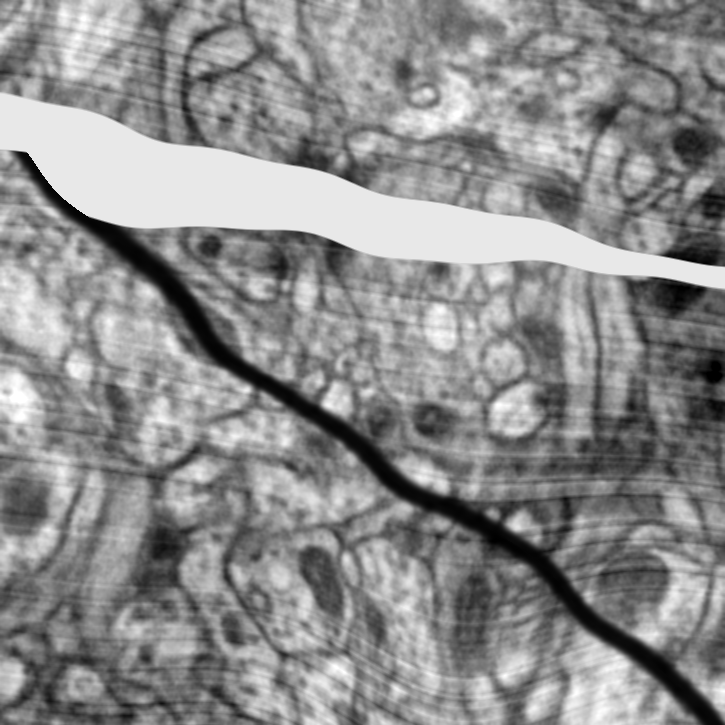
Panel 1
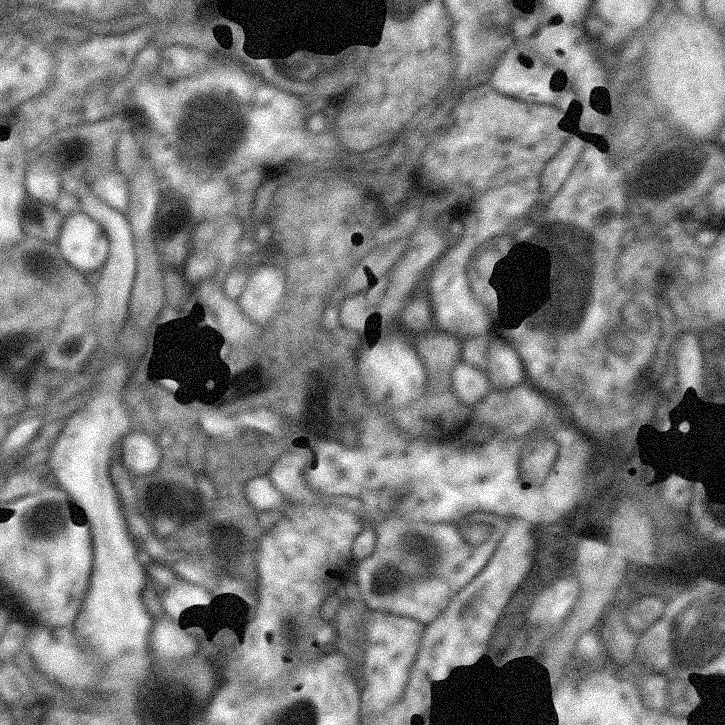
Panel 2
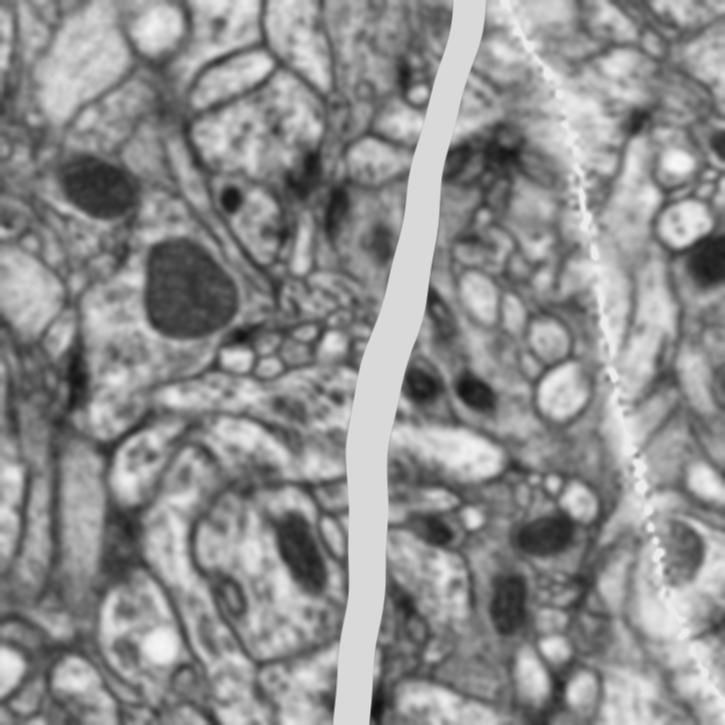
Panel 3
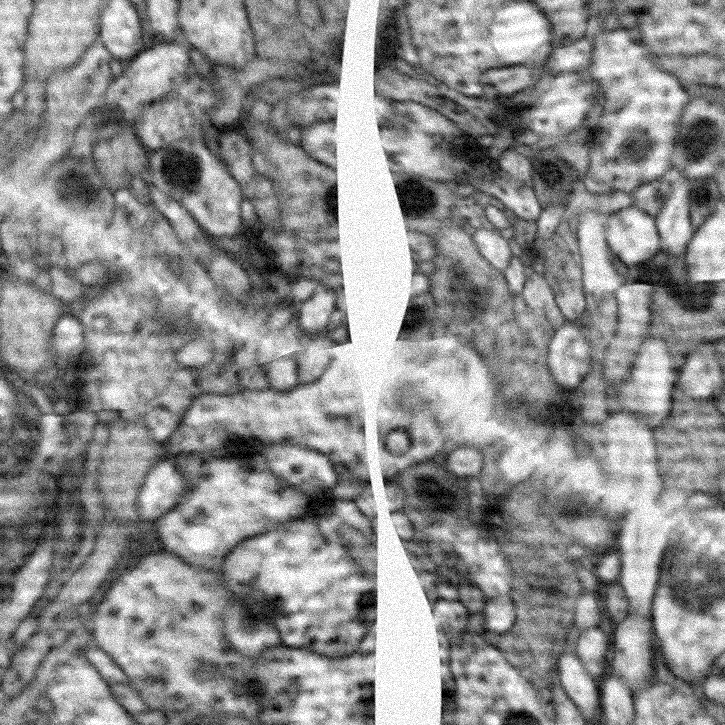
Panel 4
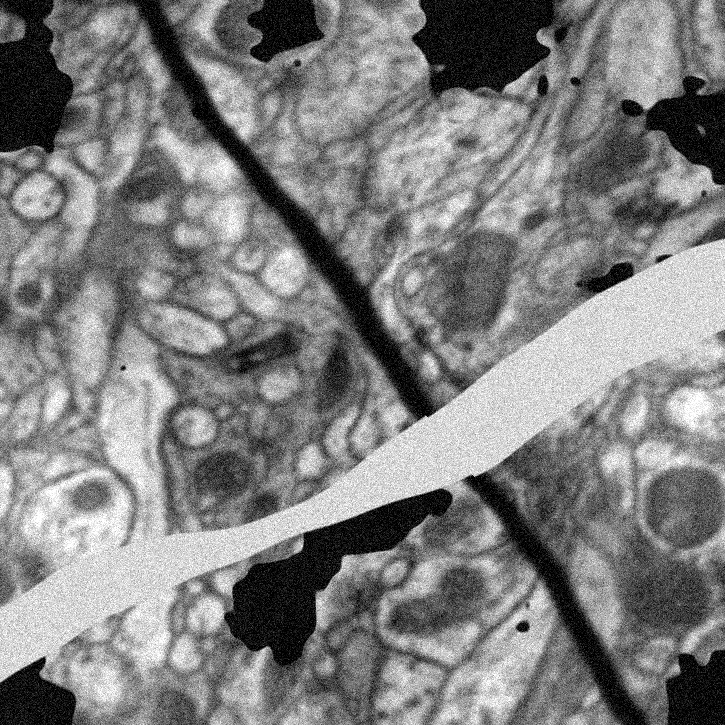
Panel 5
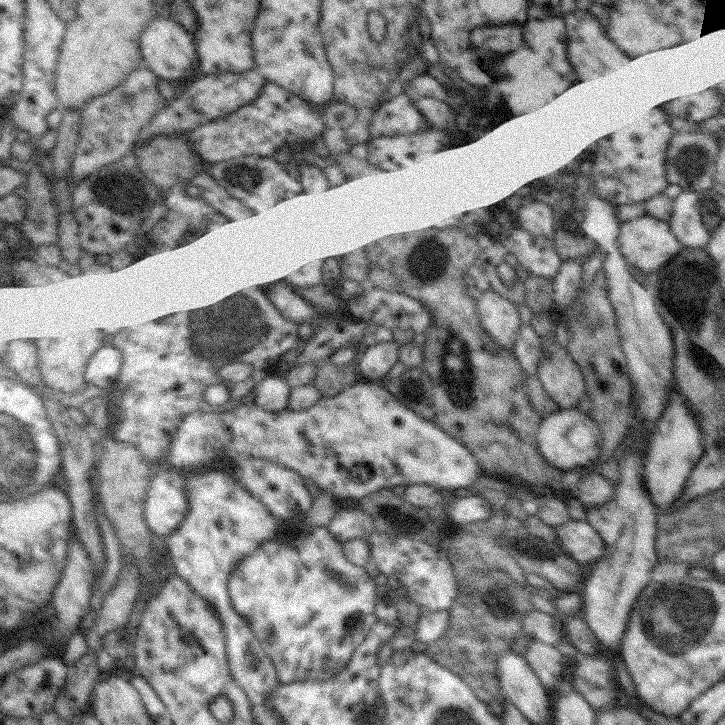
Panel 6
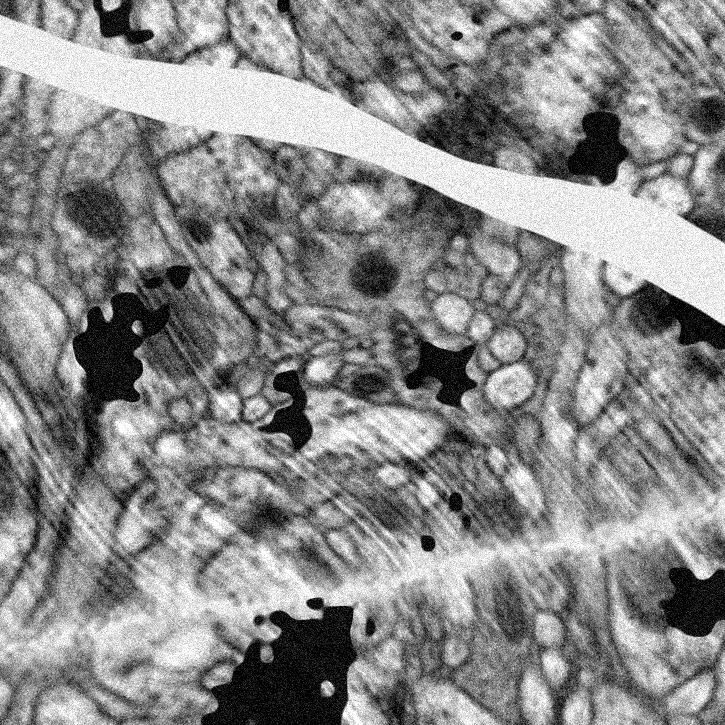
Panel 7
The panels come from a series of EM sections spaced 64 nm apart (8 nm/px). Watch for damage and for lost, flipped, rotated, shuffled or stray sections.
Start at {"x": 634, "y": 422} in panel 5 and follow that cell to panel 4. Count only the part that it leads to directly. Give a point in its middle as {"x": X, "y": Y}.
{"x": 69, "y": 341}

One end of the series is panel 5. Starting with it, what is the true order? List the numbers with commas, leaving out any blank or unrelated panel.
5, 2, 1, 3, 7, 6, 4

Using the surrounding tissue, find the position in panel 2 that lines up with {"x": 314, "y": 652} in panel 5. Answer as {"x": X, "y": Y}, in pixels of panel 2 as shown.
{"x": 314, "y": 625}

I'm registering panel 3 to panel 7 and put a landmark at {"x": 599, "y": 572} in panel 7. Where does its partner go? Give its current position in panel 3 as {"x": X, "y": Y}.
{"x": 621, "y": 573}

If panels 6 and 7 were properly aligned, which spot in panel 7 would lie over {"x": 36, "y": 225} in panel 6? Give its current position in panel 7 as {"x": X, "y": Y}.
{"x": 15, "y": 237}

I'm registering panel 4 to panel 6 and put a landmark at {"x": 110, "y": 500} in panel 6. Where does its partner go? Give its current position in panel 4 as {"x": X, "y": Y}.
{"x": 103, "y": 484}

